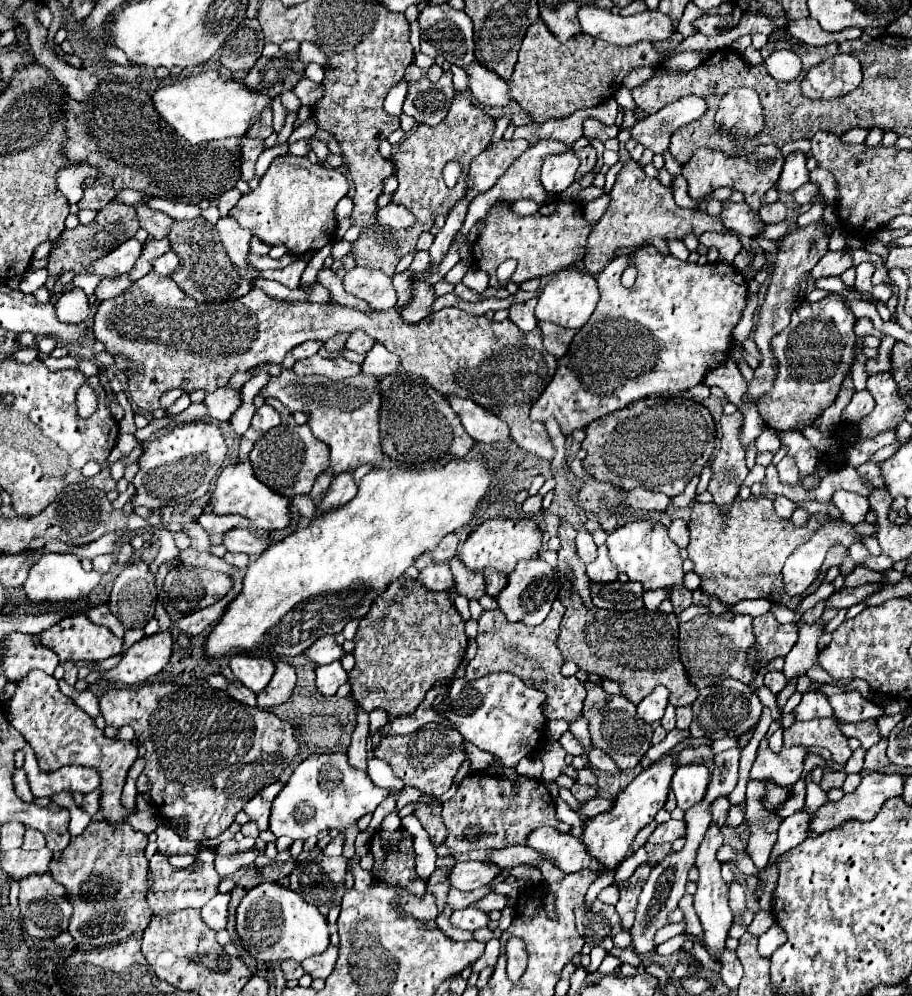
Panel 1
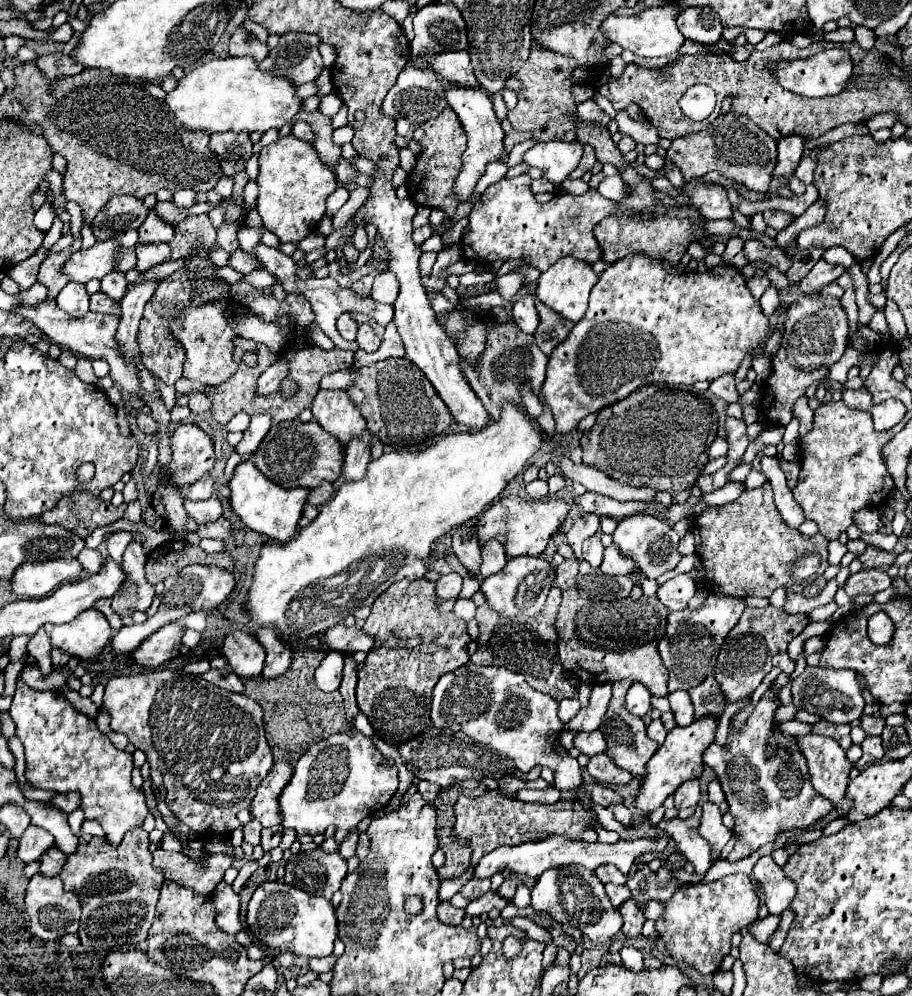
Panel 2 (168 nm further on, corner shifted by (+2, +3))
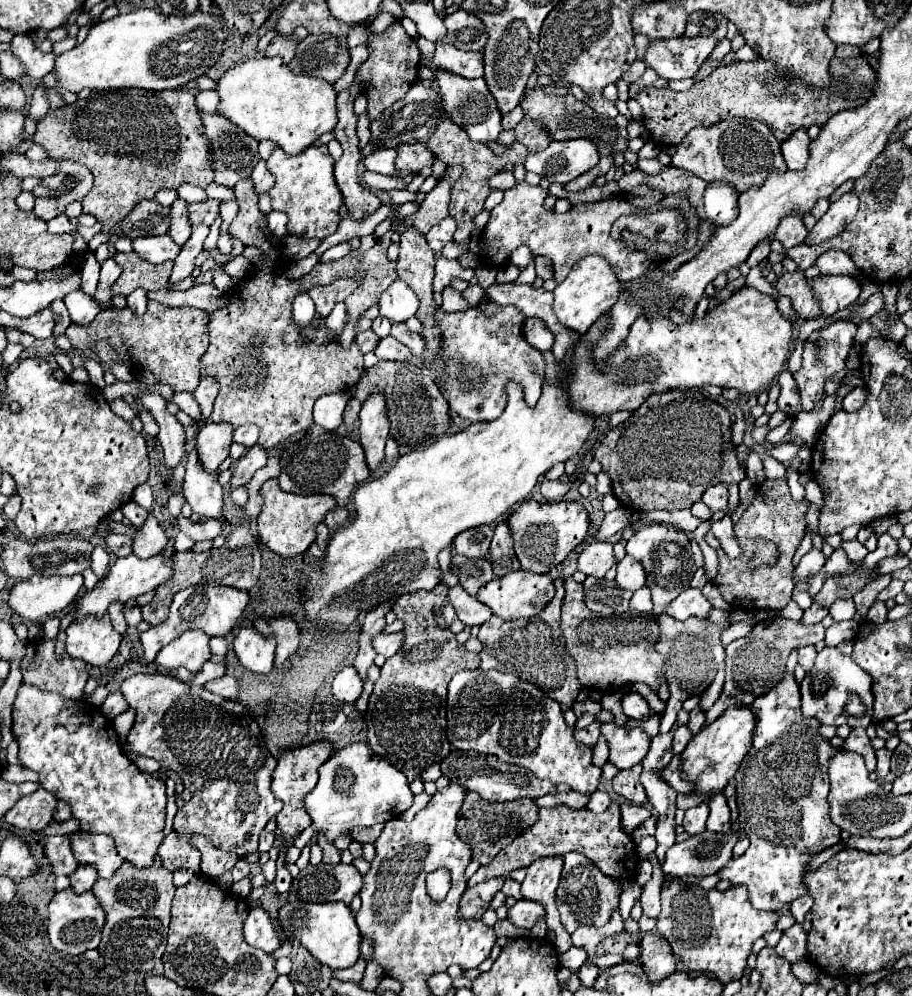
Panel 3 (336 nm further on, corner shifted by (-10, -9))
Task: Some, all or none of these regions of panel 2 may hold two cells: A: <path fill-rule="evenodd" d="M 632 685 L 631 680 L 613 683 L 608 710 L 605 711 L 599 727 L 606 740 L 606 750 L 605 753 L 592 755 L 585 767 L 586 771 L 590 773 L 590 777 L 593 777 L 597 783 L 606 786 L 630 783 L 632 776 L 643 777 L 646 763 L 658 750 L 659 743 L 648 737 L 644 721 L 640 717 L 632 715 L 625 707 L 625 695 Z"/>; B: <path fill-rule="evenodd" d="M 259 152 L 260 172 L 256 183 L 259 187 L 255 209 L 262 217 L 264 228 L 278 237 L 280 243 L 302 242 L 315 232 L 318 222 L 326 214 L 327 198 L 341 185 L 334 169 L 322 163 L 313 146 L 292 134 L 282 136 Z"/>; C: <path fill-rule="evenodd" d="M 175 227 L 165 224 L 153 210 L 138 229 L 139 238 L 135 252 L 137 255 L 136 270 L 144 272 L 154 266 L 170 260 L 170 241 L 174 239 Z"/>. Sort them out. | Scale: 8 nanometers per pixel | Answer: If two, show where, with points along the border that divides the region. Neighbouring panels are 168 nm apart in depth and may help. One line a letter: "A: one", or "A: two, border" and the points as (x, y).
A: two, border (604, 753), (620, 768), (624, 768), (632, 775)
B: one
C: two, border (167, 243), (152, 243), (137, 245)

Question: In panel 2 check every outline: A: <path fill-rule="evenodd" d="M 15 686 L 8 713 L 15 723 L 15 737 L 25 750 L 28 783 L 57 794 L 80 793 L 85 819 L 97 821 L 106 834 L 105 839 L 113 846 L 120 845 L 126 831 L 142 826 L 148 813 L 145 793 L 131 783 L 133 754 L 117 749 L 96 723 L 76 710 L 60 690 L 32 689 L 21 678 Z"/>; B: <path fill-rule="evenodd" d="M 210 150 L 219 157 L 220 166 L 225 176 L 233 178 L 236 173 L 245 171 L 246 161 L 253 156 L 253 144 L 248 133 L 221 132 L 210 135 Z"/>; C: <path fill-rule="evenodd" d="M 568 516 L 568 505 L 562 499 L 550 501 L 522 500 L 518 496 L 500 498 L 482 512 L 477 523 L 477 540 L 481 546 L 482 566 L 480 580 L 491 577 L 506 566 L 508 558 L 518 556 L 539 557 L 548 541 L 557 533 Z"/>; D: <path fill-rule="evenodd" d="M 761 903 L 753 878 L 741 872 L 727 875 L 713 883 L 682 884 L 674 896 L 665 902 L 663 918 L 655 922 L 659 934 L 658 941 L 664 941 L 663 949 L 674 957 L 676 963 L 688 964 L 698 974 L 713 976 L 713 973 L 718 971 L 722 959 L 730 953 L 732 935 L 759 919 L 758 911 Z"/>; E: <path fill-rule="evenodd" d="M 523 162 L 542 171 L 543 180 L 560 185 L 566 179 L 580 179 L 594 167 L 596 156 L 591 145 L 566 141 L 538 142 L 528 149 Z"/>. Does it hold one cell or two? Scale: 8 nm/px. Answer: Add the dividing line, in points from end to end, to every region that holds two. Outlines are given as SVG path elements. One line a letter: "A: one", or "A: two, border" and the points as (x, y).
A: one
B: one
C: two, border (481, 546), (490, 540), (496, 540), (503, 547), (507, 558)
D: one
E: two, border (583, 144), (579, 163), (570, 176)

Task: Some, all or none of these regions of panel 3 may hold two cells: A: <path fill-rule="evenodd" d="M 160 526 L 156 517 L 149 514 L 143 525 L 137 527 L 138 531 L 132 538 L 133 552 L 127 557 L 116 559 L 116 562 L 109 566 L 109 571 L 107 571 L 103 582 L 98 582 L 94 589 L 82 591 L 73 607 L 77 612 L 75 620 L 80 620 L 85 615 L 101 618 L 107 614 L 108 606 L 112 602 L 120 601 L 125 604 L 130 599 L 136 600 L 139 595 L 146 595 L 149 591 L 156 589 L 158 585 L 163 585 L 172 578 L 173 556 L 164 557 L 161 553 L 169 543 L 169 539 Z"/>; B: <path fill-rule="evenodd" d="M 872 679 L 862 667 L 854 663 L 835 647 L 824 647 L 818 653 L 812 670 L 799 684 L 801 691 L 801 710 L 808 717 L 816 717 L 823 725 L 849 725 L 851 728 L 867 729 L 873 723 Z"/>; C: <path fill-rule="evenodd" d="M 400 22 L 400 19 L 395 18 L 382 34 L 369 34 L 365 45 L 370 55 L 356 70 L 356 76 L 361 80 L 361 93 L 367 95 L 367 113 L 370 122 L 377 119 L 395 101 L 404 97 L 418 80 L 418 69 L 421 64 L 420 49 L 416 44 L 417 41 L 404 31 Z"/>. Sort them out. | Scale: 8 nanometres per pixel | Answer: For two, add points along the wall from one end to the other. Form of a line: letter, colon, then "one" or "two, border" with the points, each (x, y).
A: two, border (132, 552), (143, 558), (158, 552), (160, 553)
B: one
C: one

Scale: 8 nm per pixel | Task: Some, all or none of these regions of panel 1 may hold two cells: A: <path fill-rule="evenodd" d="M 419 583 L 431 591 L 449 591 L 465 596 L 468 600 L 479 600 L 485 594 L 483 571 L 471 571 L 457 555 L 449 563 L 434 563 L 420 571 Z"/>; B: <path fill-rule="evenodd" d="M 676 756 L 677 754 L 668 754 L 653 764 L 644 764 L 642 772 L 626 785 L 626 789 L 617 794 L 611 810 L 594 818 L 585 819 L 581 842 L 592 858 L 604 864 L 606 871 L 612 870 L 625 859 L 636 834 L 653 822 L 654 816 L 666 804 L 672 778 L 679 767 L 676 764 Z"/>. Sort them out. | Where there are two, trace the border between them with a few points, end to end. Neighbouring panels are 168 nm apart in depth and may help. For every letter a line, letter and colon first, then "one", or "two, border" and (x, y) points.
A: two, border (449, 563), (449, 569), (454, 578), (453, 590)
B: one

